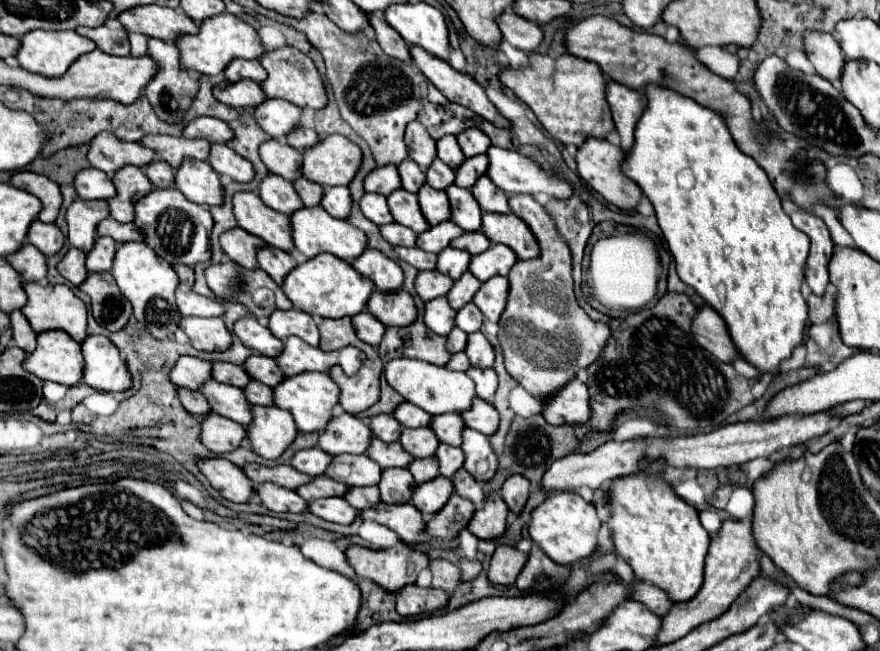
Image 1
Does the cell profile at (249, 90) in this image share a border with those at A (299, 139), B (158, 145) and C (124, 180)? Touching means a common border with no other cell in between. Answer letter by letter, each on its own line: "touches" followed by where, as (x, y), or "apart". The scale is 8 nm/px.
A: apart
B: apart
C: apart

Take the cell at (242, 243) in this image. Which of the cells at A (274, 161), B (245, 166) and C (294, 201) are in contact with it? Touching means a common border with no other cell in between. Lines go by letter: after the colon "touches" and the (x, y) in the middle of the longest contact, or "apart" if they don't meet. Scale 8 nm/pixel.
A: apart
B: apart
C: apart

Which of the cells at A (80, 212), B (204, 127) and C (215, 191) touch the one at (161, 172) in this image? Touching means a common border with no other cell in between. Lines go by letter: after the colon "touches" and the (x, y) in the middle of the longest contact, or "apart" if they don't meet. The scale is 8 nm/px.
A: apart
B: apart
C: touches (173, 178)

